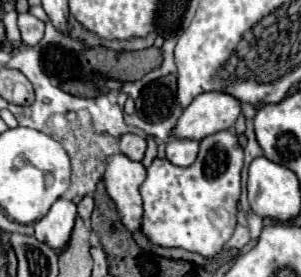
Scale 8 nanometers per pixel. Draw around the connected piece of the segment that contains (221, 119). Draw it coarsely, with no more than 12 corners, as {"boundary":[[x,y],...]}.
{"boundary":[[203,92],[173,128],[177,138],[203,140],[227,130],[241,102]]}

